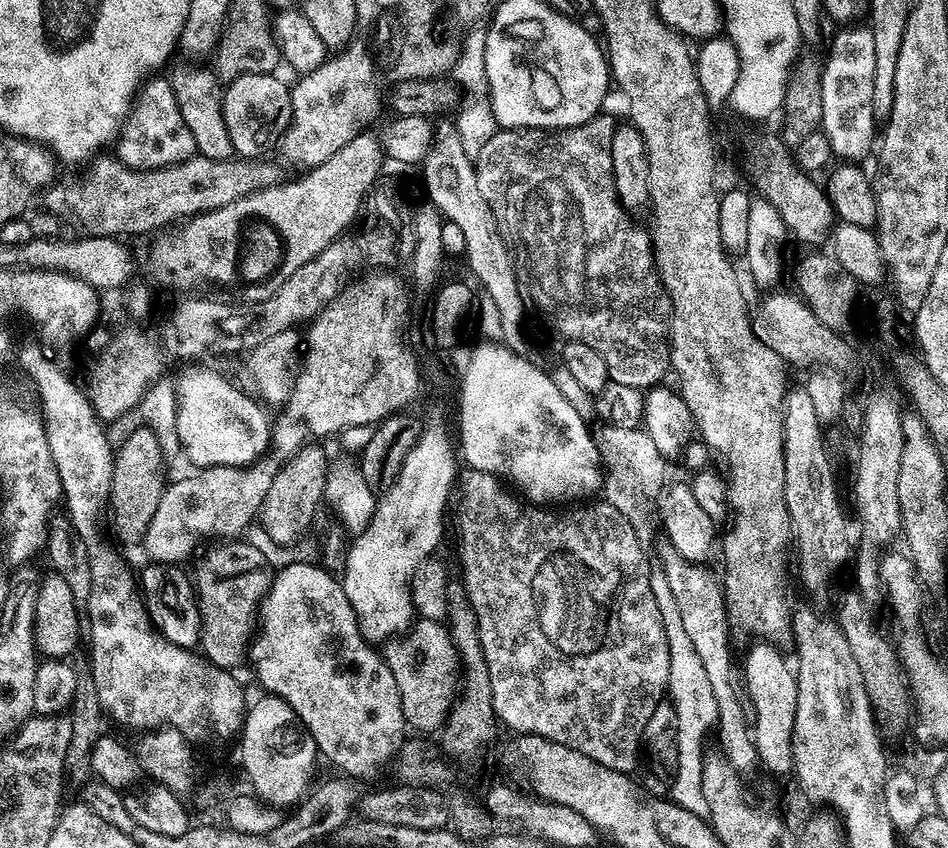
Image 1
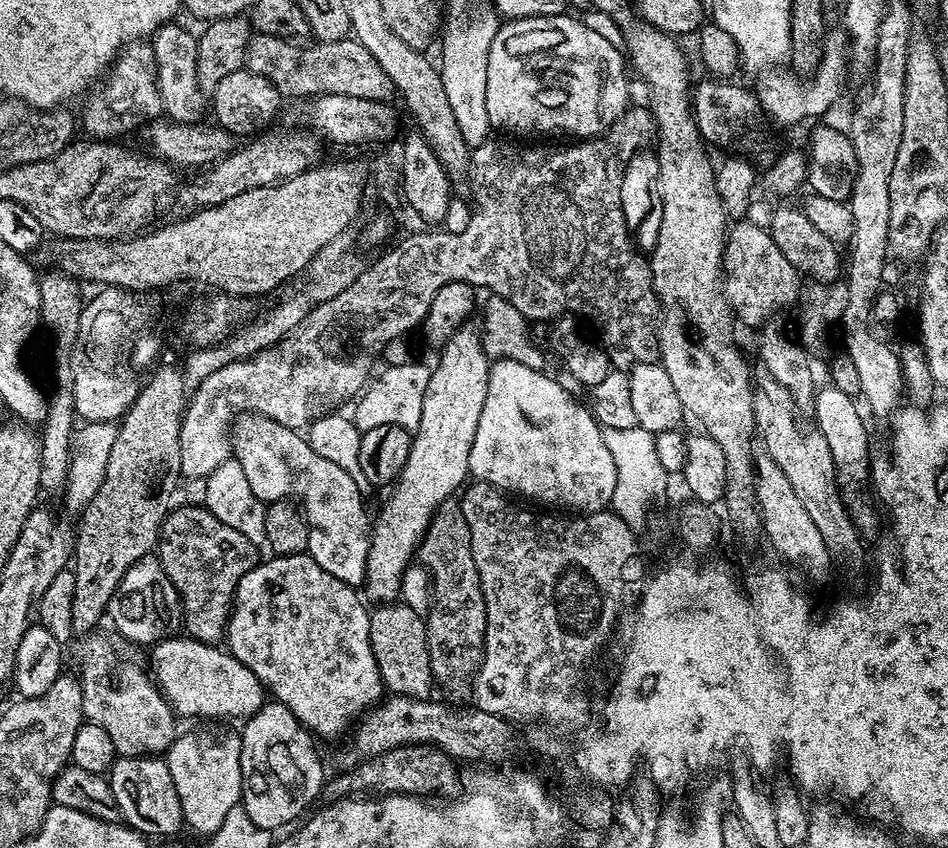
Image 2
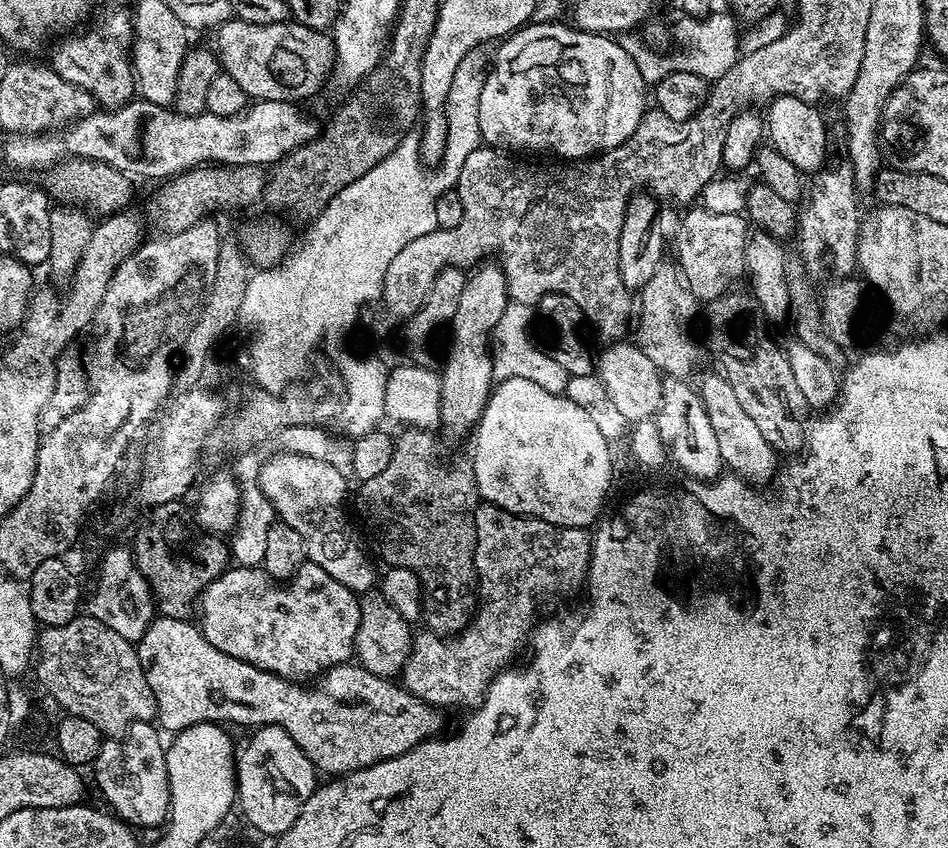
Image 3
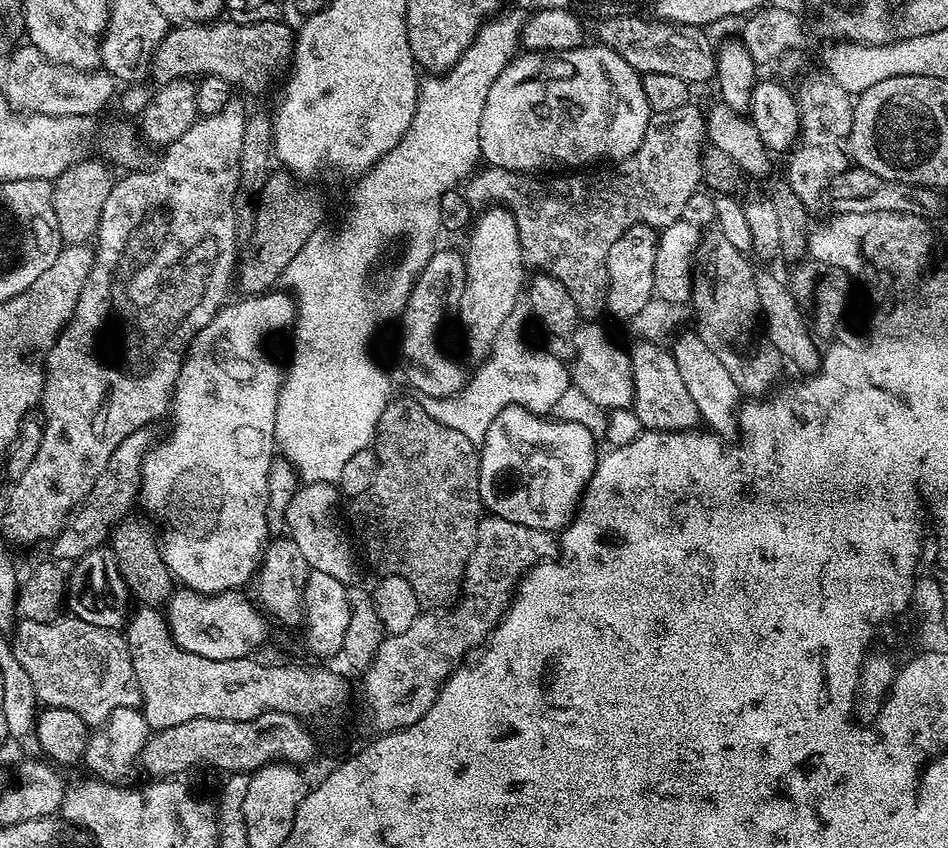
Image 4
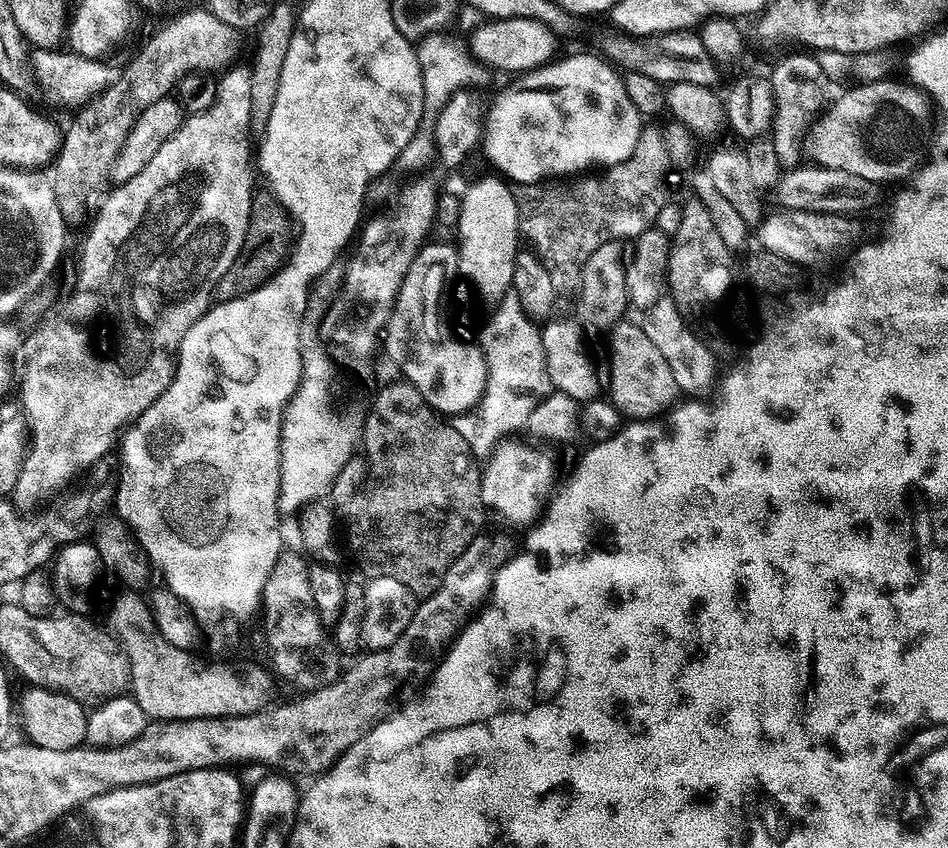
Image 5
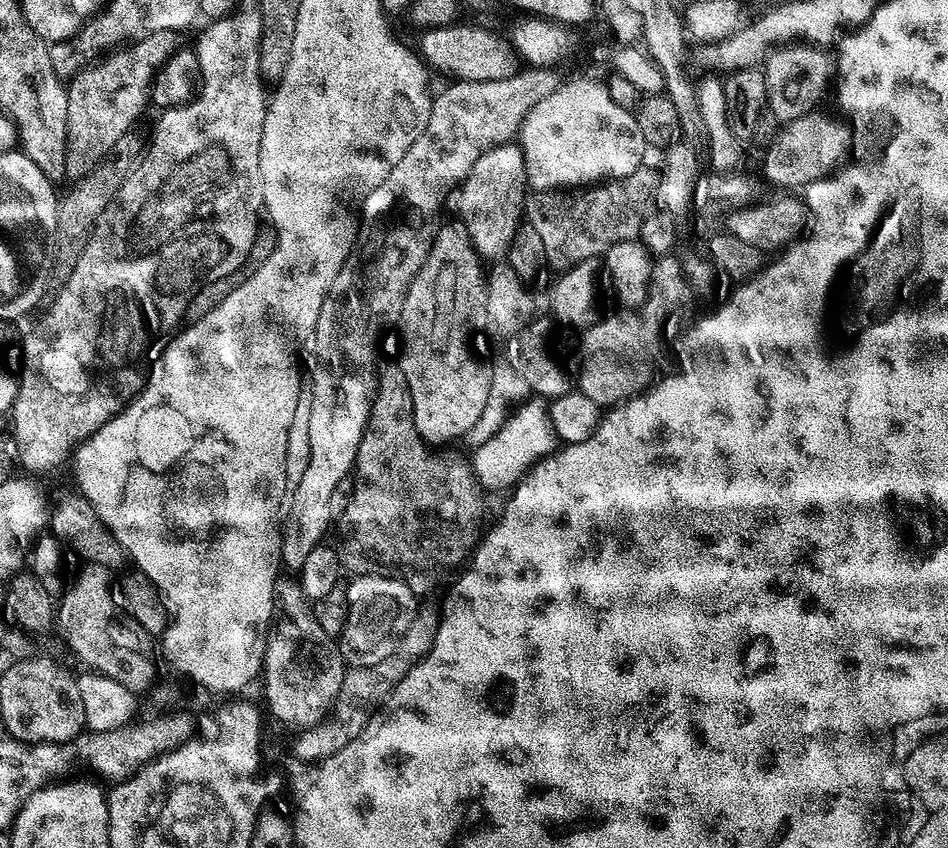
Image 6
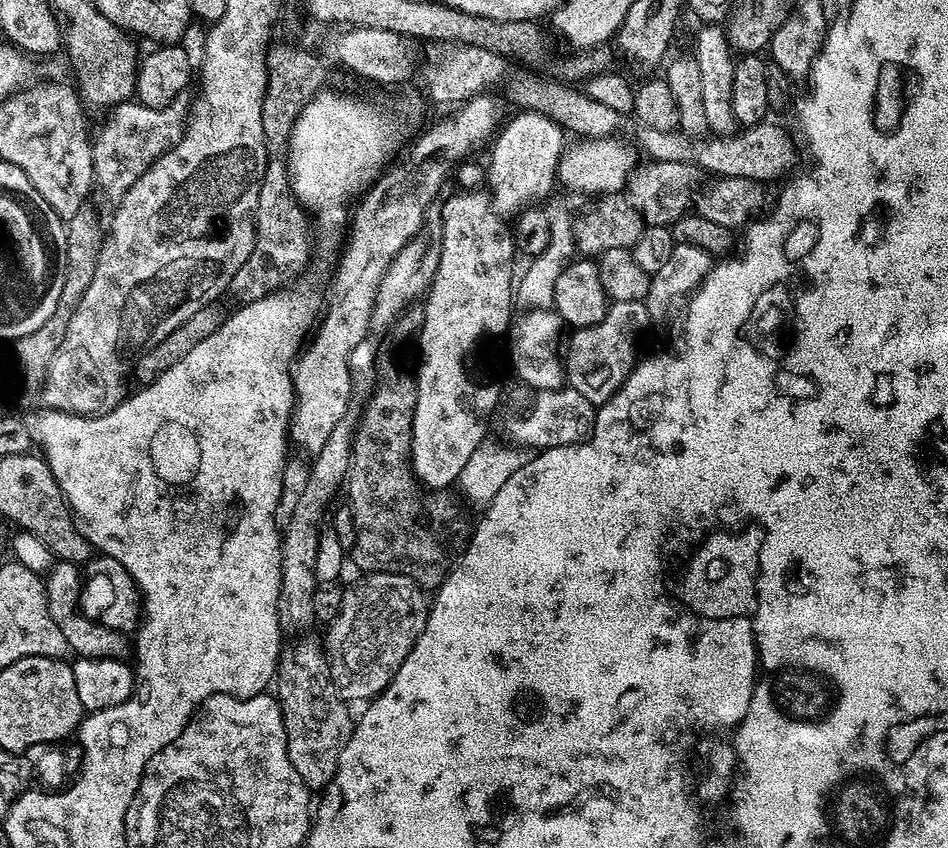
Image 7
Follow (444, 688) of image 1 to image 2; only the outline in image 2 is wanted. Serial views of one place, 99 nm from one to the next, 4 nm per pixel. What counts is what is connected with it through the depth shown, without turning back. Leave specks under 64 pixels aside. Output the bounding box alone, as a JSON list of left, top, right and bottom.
[370,602,433,698]

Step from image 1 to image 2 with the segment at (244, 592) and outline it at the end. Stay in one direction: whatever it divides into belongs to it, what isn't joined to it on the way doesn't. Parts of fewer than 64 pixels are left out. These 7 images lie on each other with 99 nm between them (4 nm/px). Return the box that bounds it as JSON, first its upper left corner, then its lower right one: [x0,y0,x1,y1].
[154,506,258,645]

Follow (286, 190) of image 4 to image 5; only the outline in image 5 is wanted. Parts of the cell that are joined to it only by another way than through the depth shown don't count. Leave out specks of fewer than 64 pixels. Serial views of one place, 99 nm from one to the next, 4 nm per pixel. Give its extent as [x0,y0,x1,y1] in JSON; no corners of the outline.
[214,198,290,301]

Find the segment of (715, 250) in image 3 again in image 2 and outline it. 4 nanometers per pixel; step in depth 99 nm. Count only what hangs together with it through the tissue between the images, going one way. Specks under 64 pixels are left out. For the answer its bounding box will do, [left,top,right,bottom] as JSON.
[722,222,802,325]

